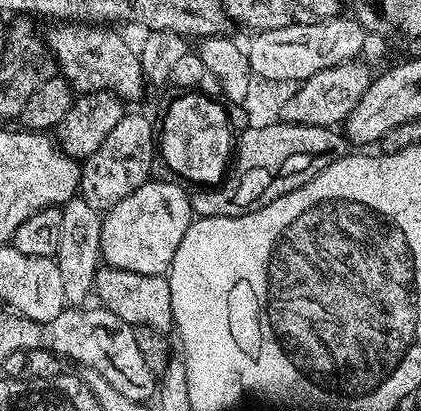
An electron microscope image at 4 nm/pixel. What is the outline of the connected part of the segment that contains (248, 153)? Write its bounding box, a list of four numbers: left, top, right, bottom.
[190,125,348,217]

